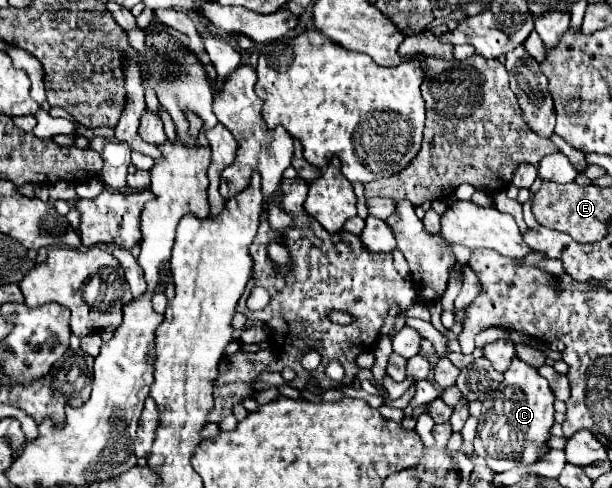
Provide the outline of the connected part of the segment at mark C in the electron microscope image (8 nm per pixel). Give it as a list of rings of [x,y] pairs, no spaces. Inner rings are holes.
[[[513,358],[513,364],[505,372],[505,380],[497,390],[495,400],[483,404],[477,438],[473,442],[475,452],[483,456],[487,466],[495,472],[507,470],[507,462],[535,462],[545,454],[543,442],[549,438],[549,428],[553,426],[553,402],[553,390],[549,382],[539,376],[537,368],[519,358]]]

